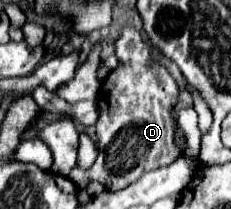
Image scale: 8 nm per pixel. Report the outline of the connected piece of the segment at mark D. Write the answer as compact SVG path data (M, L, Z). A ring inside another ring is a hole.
M123 29L121 37L115 41L115 55L121 59L123 65L113 69L107 79L101 83L99 95L97 95L97 109L99 109L99 121L97 121L97 147L99 155L95 163L89 169L73 169L69 173L69 179L85 189L89 181L99 181L107 187L107 191L121 191L135 183L143 173L159 169L163 165L169 165L177 159L177 147L173 145L173 105L177 103L179 85L169 75L169 71L161 63L153 63L151 67L145 67L145 61L151 59L151 47L145 41L145 33L141 29Z

